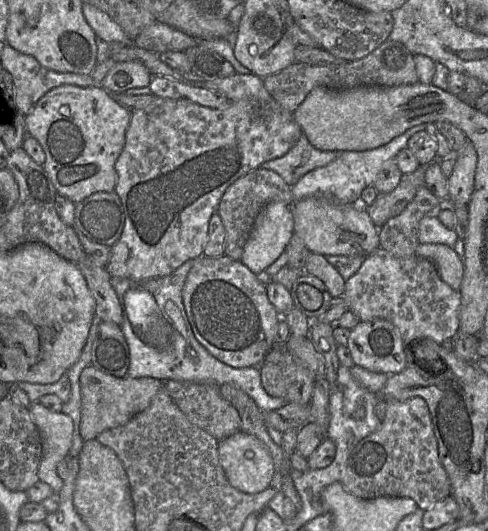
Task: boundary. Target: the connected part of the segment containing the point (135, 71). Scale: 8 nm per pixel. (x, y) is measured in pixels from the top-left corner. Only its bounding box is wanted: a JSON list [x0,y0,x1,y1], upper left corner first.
[102,60,153,94]

